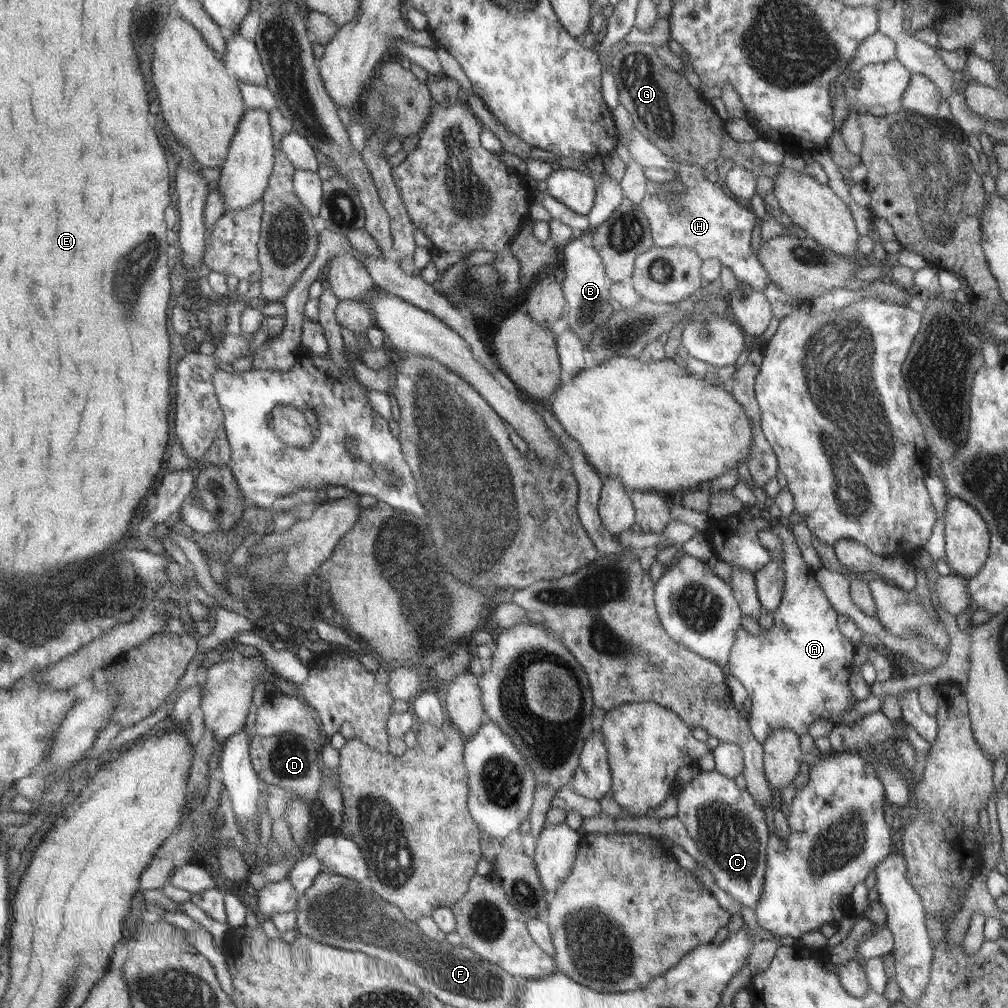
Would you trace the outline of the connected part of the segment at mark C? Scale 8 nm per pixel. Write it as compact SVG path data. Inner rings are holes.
M717 770L701 771L677 791L678 812L675 815L684 824L690 836L702 852L706 868L712 871L716 884L725 890L740 905L756 909L762 895L767 867L767 846L770 830L764 815L764 808L748 788L740 789L734 779Z

